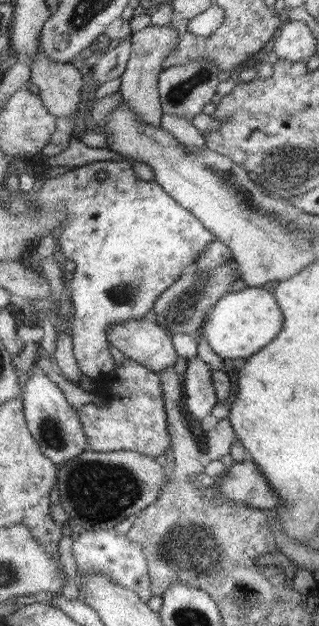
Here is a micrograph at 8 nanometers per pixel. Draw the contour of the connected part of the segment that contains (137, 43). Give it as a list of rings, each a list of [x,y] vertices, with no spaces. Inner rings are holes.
[[[170,25],[163,27],[148,26],[131,35],[130,55],[124,72],[121,75],[121,99],[128,105],[128,109],[136,115],[138,121],[158,127],[162,107],[157,92],[158,75],[163,70],[162,62],[164,58],[172,52],[178,44],[178,33]]]

